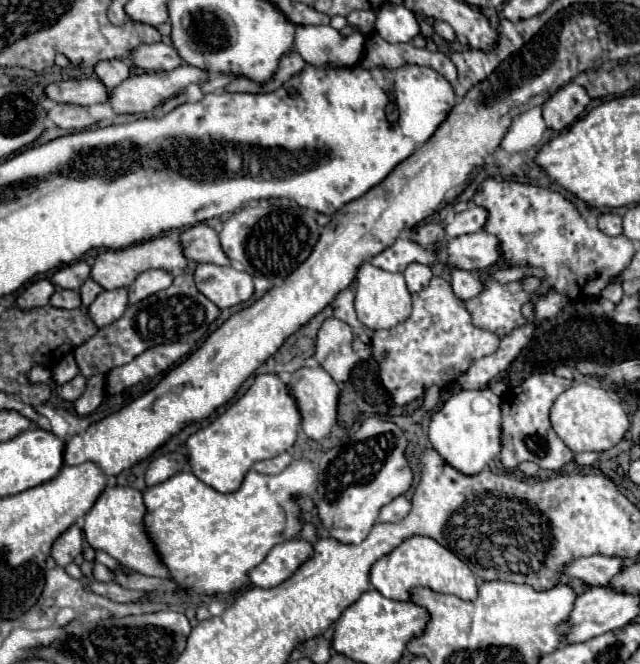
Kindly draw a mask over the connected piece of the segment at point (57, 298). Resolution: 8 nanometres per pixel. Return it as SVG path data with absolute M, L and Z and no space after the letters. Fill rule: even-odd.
M56 289L56 293L52 295L50 303L54 307L60 307L60 309L76 309L82 305L80 301L80 293L78 291L70 291L70 289Z

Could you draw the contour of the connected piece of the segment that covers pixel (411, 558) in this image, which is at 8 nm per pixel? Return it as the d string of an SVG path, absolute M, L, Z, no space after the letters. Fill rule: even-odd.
M422 535L406 539L392 553L378 559L370 569L370 583L384 597L392 597L396 601L408 601L408 591L414 587L430 587L436 589L438 593L452 593L468 601L474 601L478 595L476 579L474 573L468 569L468 565L434 539Z

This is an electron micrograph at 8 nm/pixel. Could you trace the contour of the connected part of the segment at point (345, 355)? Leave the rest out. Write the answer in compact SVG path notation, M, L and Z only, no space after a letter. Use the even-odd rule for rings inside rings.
M332 317L332 321L324 321L320 327L314 357L336 383L344 383L352 367L358 363L358 355L352 349L352 339L352 329L340 319Z

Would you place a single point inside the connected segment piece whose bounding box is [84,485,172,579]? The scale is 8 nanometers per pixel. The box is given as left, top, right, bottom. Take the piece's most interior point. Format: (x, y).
(115, 524)

